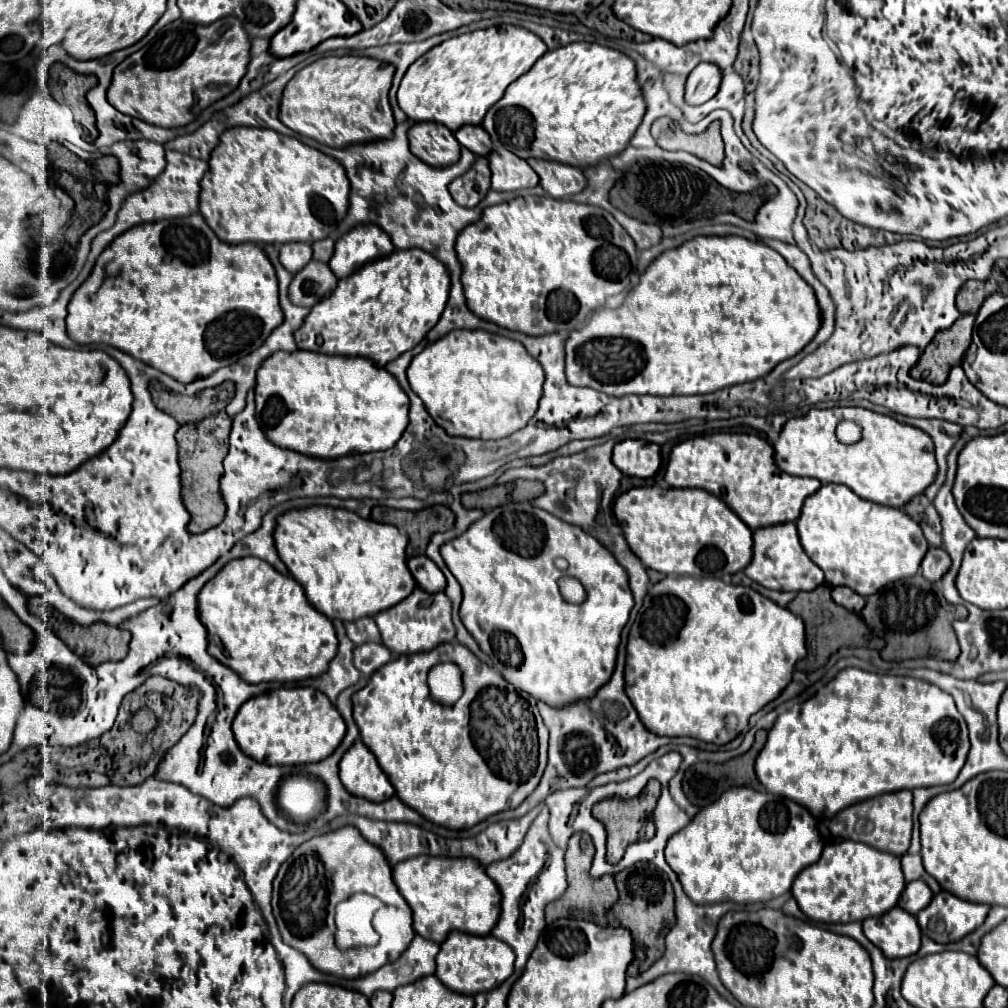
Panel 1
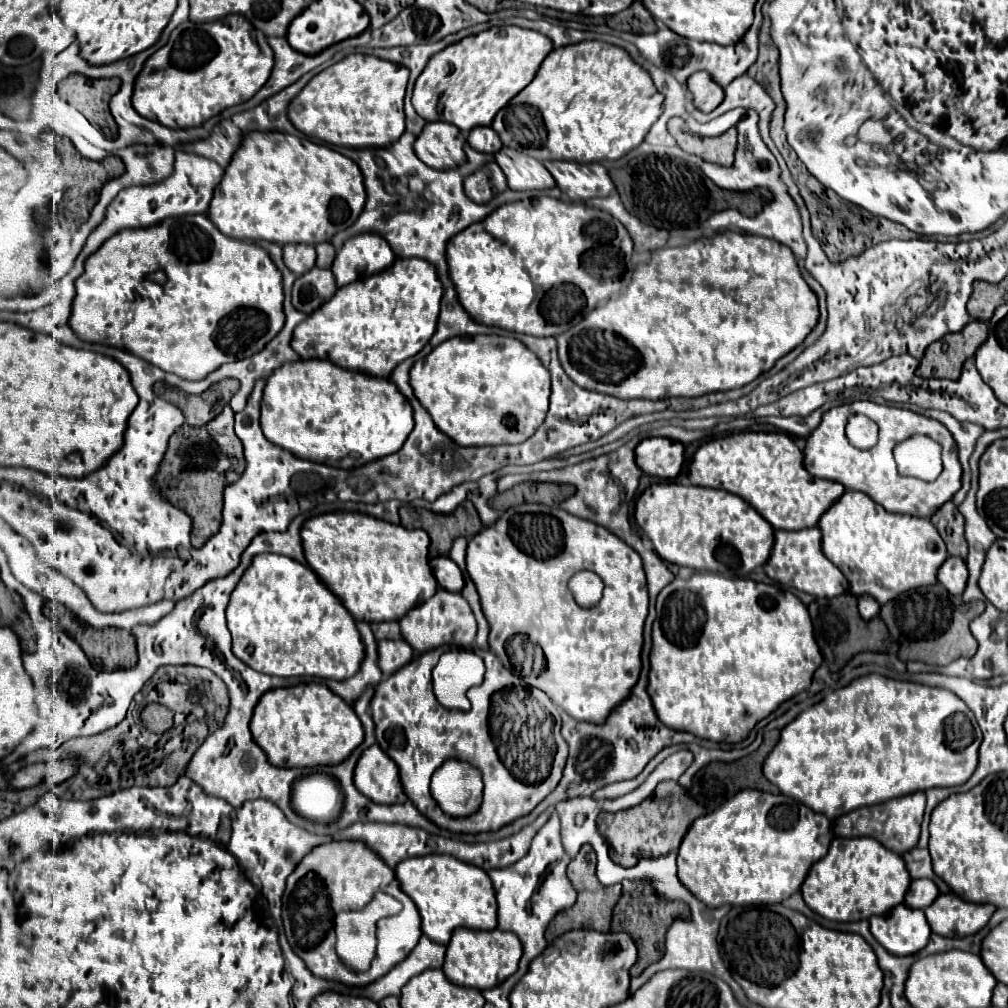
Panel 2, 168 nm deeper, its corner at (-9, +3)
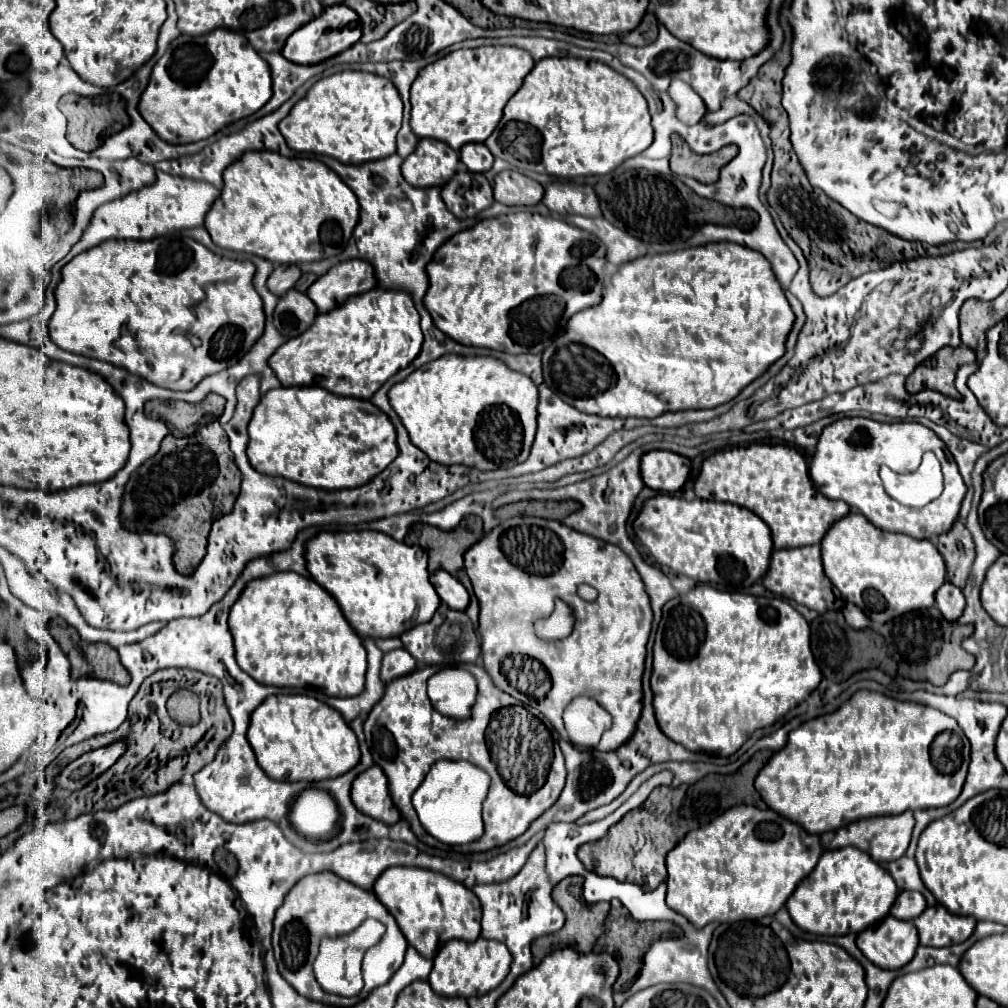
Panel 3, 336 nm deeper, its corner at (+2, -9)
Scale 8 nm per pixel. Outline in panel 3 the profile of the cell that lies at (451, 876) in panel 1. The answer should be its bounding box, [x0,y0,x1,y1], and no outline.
[374,867,482,959]

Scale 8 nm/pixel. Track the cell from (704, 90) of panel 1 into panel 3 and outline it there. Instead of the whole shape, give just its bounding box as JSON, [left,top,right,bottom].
[668,79,708,125]

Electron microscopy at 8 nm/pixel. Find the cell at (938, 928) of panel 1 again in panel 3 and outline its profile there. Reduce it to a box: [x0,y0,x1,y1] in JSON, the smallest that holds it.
[912,905,976,947]

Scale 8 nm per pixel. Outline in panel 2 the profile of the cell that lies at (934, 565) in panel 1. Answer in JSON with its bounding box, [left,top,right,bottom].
[939,557,967,595]

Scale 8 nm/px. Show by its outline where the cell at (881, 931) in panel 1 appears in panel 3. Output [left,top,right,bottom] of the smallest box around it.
[858,915,918,969]

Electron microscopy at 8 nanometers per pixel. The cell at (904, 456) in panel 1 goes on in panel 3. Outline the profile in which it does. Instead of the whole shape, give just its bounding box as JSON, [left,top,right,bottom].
[810,417,966,539]

